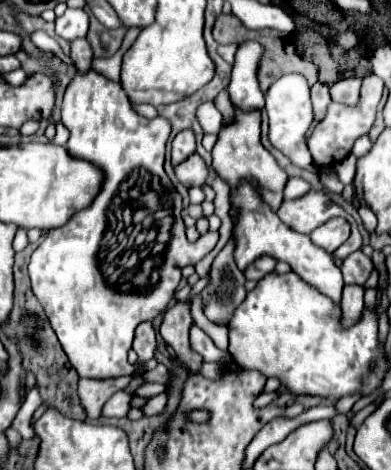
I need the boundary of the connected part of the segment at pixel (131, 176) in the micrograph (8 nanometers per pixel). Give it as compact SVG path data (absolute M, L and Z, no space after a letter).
M94 70L76 74L64 94L62 124L70 132L66 144L68 154L96 164L104 174L104 188L100 188L100 194L96 194L88 210L80 210L80 214L74 214L64 226L50 230L44 242L34 250L28 264L32 290L80 378L112 378L131 375L137 370L151 371L158 364L154 358L145 364L130 364L126 360L126 354L132 348L134 328L144 320L152 320L168 306L182 278L182 268L200 262L216 246L218 232L206 234L196 242L186 240L180 216L182 196L164 172L164 152L172 124L162 116L148 120L134 112L118 82L112 82Z

